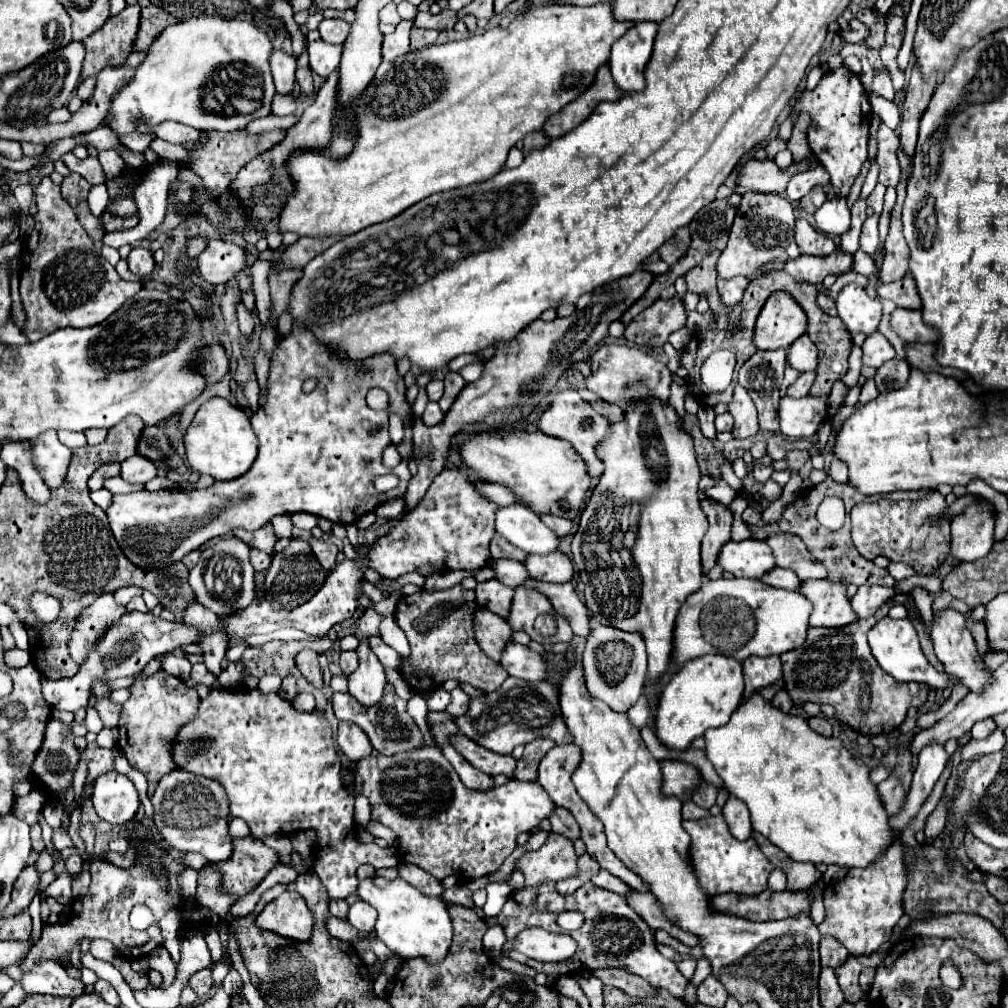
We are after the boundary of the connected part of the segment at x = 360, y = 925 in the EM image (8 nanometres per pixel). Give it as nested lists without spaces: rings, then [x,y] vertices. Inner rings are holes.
[[[357,901],[349,909],[349,923],[359,931],[371,931],[377,921],[377,911],[365,901]]]

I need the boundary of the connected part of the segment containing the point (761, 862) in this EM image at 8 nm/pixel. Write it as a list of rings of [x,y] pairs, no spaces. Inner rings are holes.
[[[723,815],[707,817],[699,821],[683,821],[685,831],[691,835],[691,863],[697,871],[697,879],[701,879],[701,887],[713,897],[719,893],[741,893],[741,895],[757,895],[767,889],[769,873],[773,865],[753,839],[737,841],[731,837]]]

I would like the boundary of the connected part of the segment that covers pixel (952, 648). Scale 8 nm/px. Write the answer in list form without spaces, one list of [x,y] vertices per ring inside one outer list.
[[[943,609],[943,611],[935,611],[933,613],[933,623],[929,627],[931,631],[931,641],[933,641],[933,647],[935,647],[935,655],[937,659],[943,663],[945,667],[945,673],[957,677],[963,685],[967,685],[971,691],[979,693],[987,681],[991,679],[991,673],[985,671],[985,663],[983,663],[983,657],[977,653],[975,649],[975,641],[973,641],[973,635],[971,631],[967,629],[965,625],[965,615],[955,611],[955,609]]]

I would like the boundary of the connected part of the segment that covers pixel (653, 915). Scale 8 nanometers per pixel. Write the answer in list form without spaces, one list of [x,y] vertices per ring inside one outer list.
[[[633,891],[633,893],[629,893],[625,899],[627,899],[629,907],[633,907],[633,911],[637,911],[653,931],[663,929],[663,931],[667,931],[671,937],[675,937],[677,941],[685,943],[687,947],[699,945],[699,939],[695,939],[695,937],[693,937],[691,933],[687,933],[687,931],[681,931],[677,925],[673,925],[671,921],[665,919],[665,915],[663,915],[659,903],[653,899],[651,893]]]

